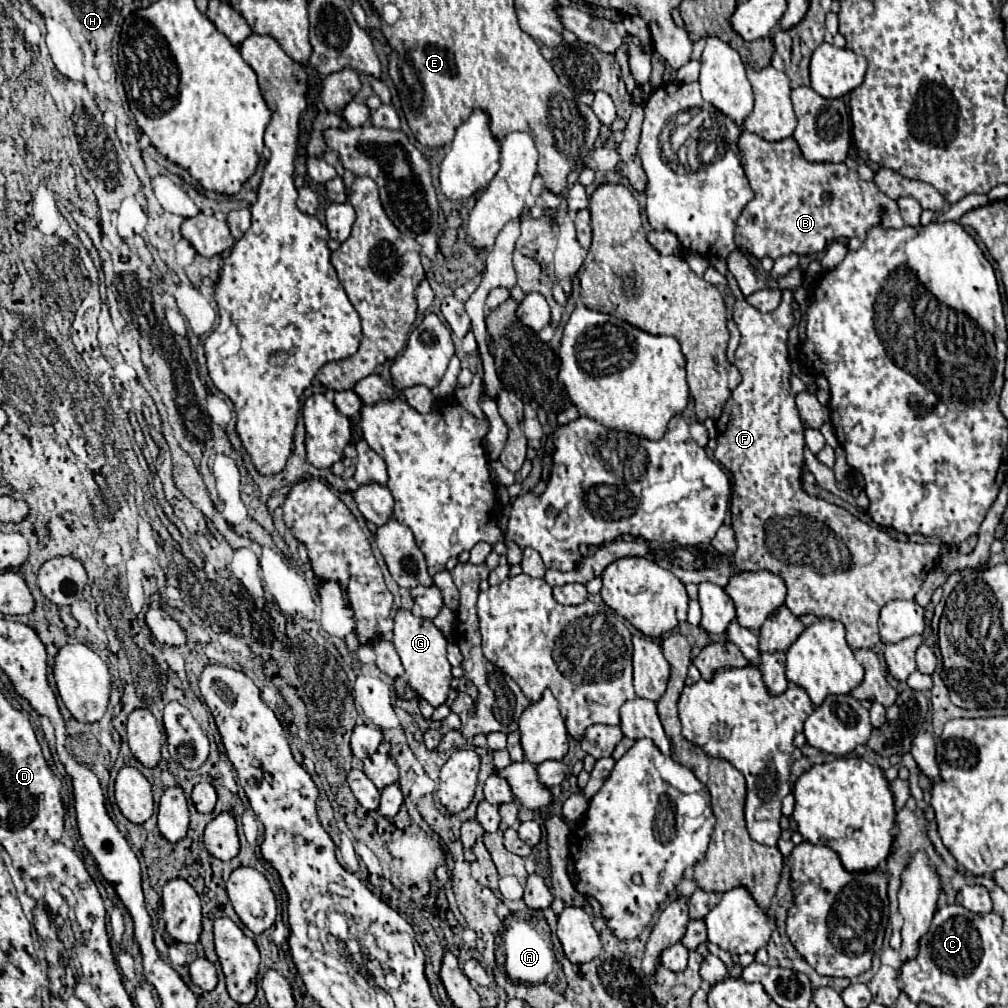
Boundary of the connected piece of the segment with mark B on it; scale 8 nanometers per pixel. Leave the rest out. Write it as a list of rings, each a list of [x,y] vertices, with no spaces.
[[[744,131],[738,141],[742,149],[742,167],[754,191],[754,199],[744,207],[736,221],[736,245],[750,251],[754,257],[772,257],[782,255],[808,255],[820,253],[828,247],[830,241],[840,237],[866,237],[866,231],[882,225],[902,229],[904,221],[900,217],[898,205],[894,199],[884,195],[874,181],[864,181],[854,169],[848,169],[844,163],[810,163],[798,151],[798,143],[788,137],[782,141],[764,141],[762,137]]]

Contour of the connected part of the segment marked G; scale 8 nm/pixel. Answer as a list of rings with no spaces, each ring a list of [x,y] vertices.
[[[398,609],[396,617],[394,617],[394,647],[402,659],[410,687],[422,699],[426,699],[432,707],[442,705],[450,691],[450,681],[452,681],[450,669],[452,667],[446,659],[446,645],[448,645],[446,637],[430,619],[416,617],[416,615],[412,615],[412,611]]]

